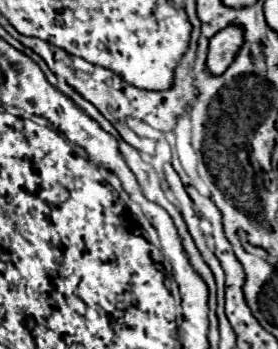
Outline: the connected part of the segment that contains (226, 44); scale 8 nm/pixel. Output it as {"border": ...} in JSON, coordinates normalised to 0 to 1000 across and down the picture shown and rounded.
{"border":[[[824,69],[766,115],[752,120],[752,160],[745,160],[745,195],[766,212],[795,212],[824,195],[853,149],[867,143],[881,120],[881,86],[860,69]]]}

